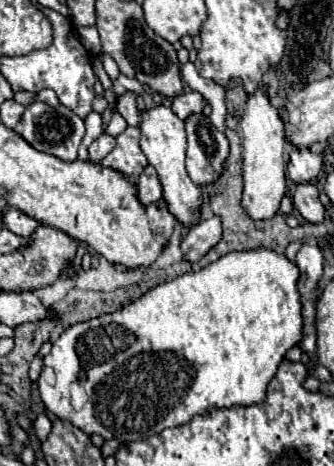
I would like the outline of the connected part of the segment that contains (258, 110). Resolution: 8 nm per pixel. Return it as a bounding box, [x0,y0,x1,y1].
[241,87,285,221]

